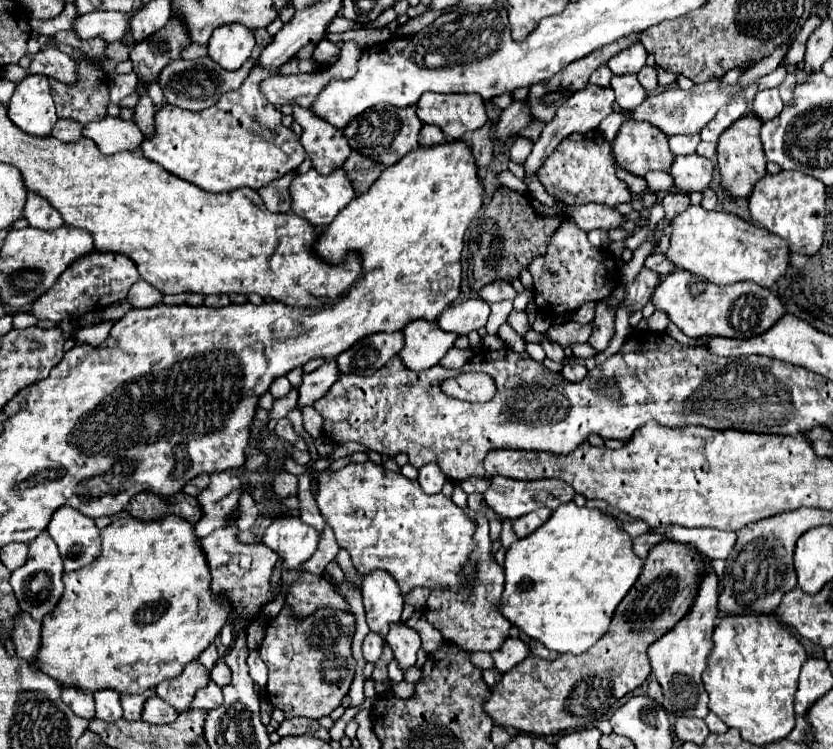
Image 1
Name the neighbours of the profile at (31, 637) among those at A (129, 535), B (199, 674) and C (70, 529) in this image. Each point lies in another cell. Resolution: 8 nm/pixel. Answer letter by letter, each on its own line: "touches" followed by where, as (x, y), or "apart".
A: touches (41, 642)
B: apart
C: apart

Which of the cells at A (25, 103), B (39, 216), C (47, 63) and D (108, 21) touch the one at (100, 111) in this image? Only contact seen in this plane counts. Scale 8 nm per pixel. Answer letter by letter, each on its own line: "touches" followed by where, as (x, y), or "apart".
A: touches (52, 98)
B: apart
C: touches (64, 82)
D: touches (88, 38)

